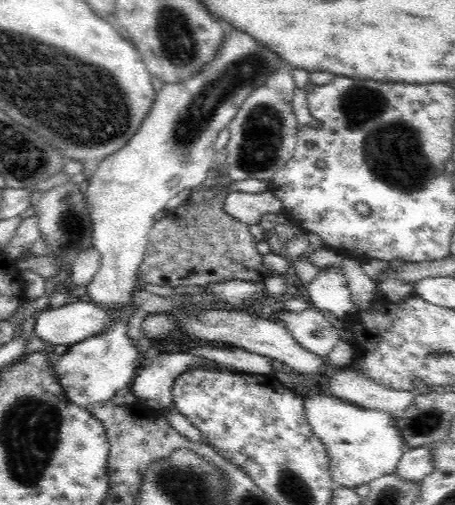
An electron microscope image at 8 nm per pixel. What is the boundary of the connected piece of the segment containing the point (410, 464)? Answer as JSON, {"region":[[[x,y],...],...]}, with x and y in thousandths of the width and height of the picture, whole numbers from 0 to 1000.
{"region":[[[941,883],[899,887],[875,913],[866,939],[892,950],[925,954],[952,929],[952,907]]]}

